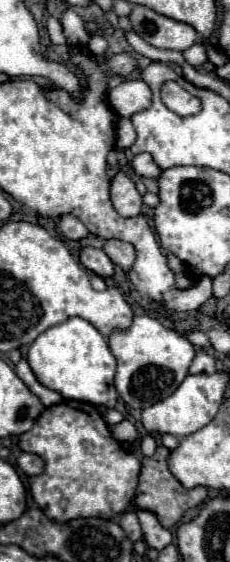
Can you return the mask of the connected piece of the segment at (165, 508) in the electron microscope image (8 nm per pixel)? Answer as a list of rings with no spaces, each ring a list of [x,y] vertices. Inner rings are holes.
[[[157,446],[153,456],[143,458],[143,468],[141,468],[141,474],[139,474],[139,486],[137,486],[137,492],[135,492],[135,506],[137,506],[137,510],[155,512],[157,520],[165,528],[171,528],[173,524],[177,524],[181,520],[181,516],[187,510],[199,506],[207,498],[207,490],[203,486],[197,486],[193,490],[183,488],[181,482],[175,480],[175,476],[167,468],[167,454],[169,454],[169,450],[165,446]]]

